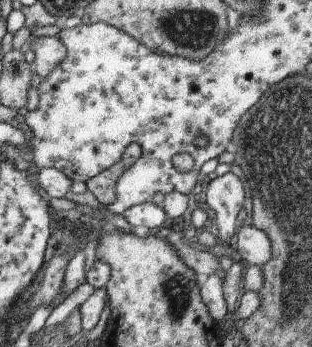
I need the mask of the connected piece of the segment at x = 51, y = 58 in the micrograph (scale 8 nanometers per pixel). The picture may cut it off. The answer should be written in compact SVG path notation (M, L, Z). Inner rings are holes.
M31 37L32 51L36 56L34 68L38 79L46 79L54 67L64 63L66 57L66 47L59 38L55 37Z

